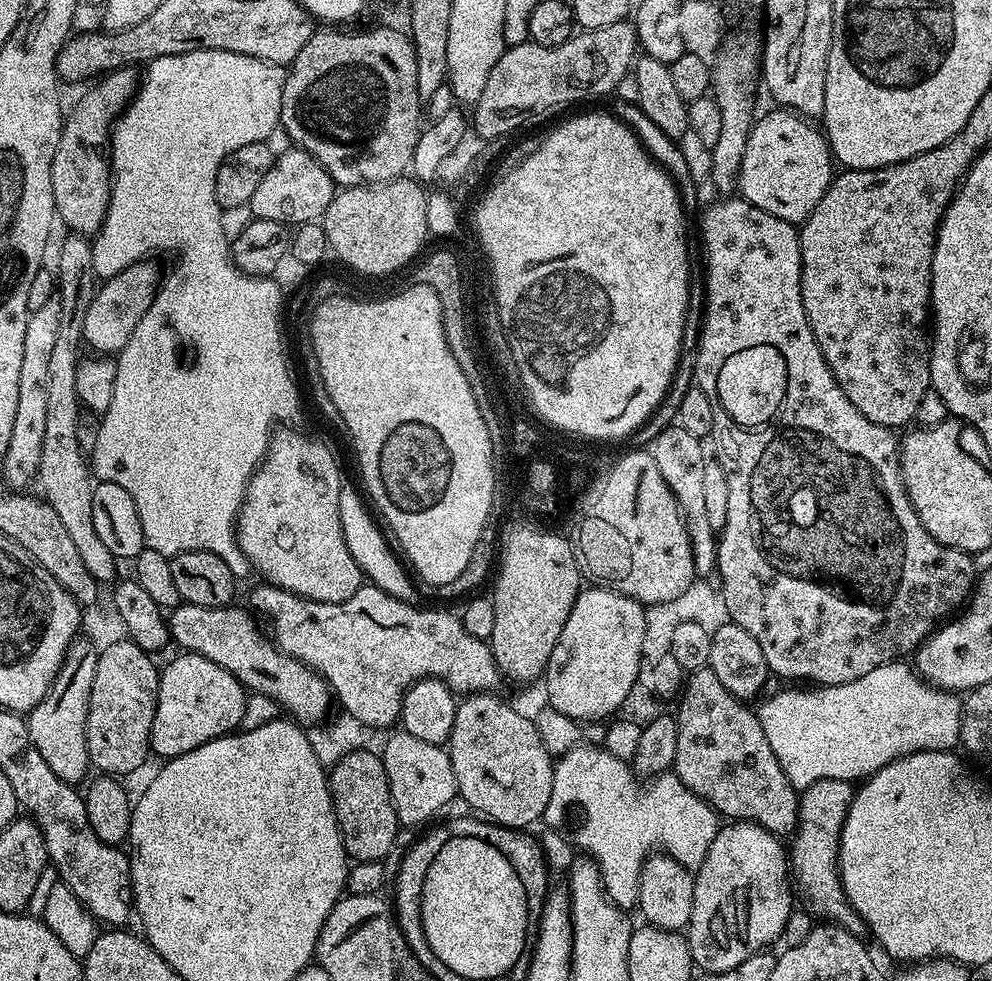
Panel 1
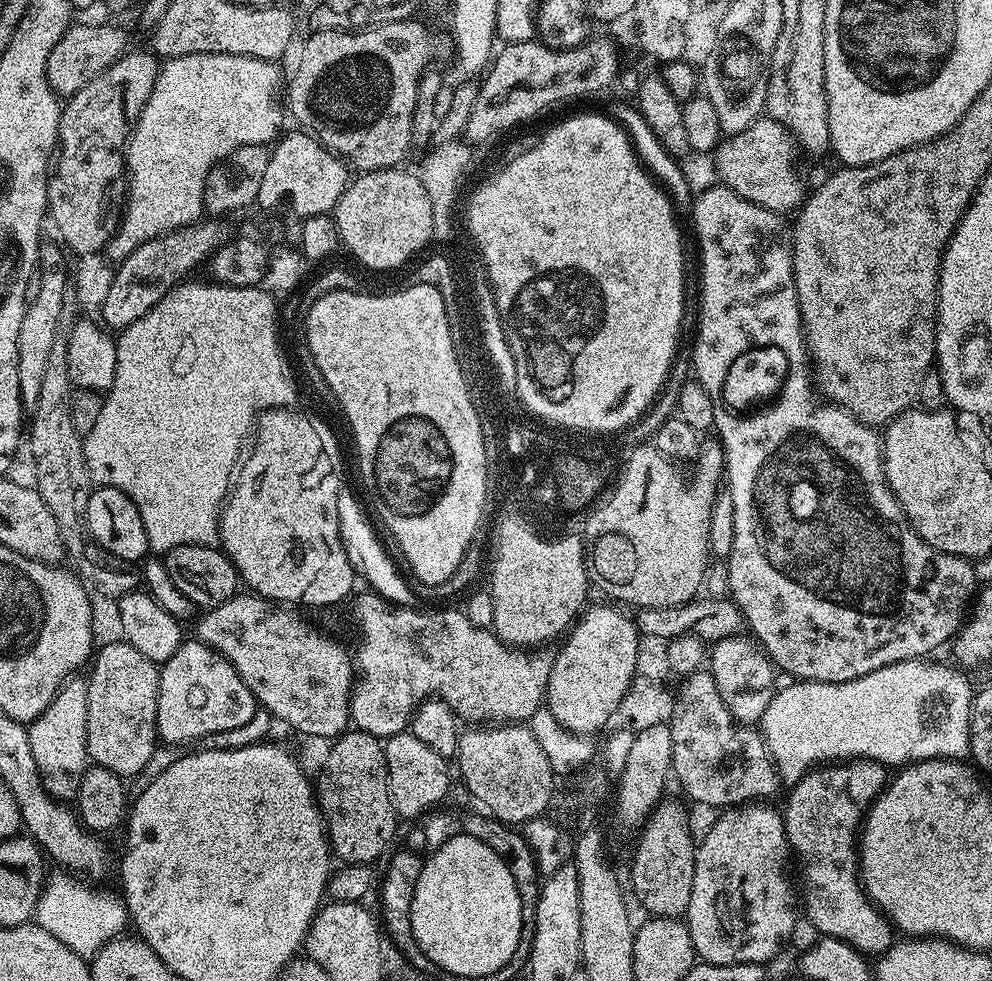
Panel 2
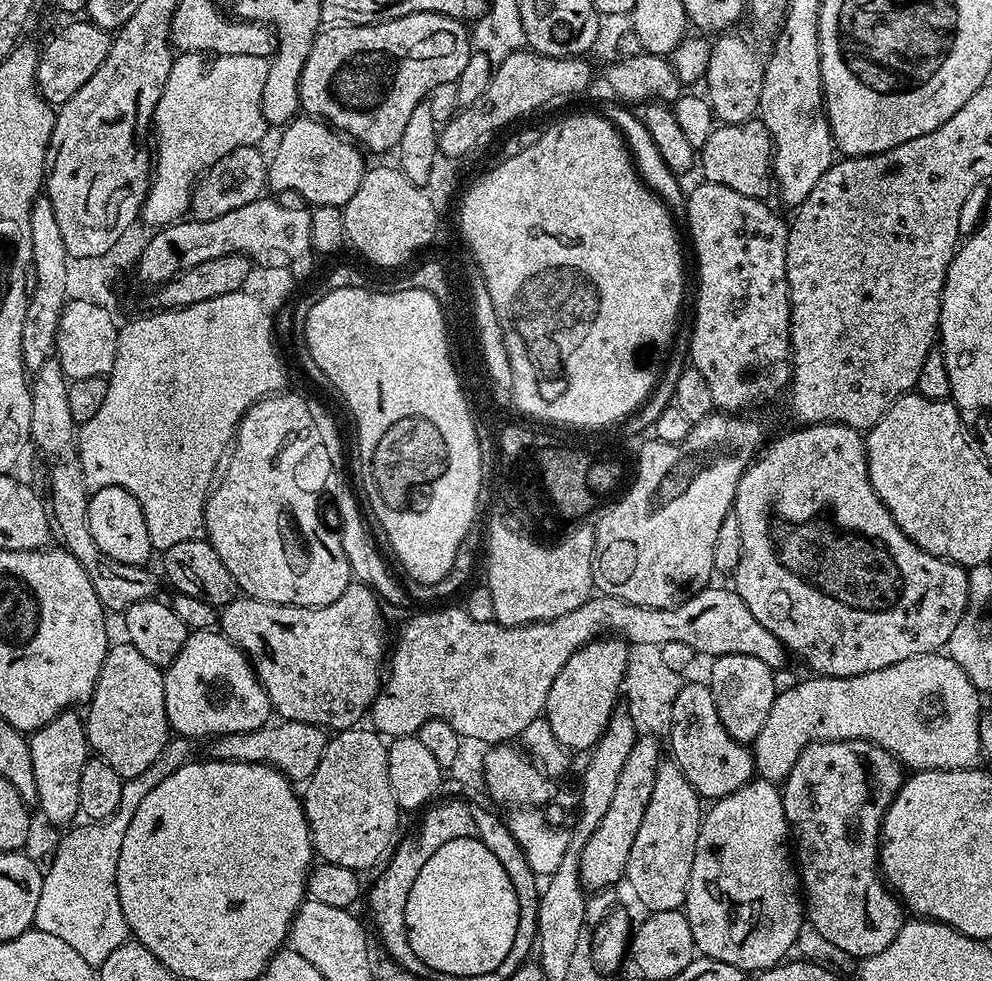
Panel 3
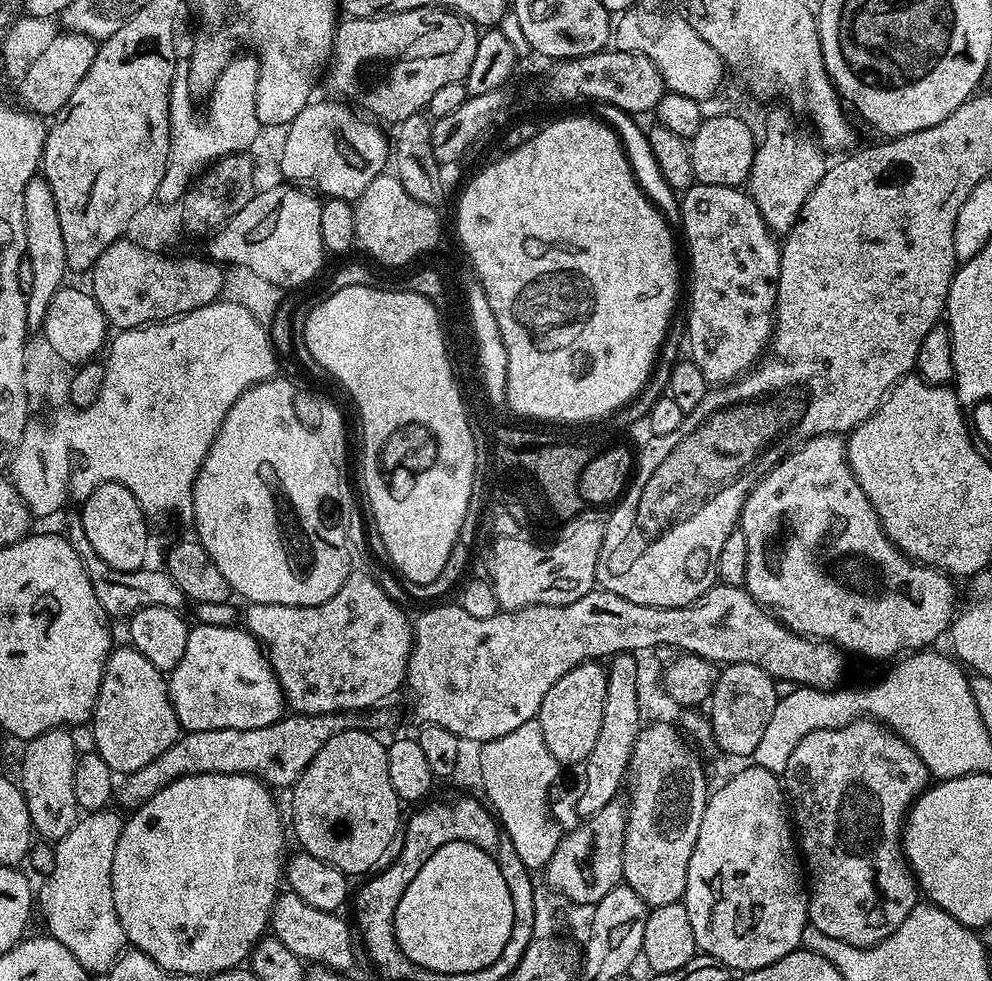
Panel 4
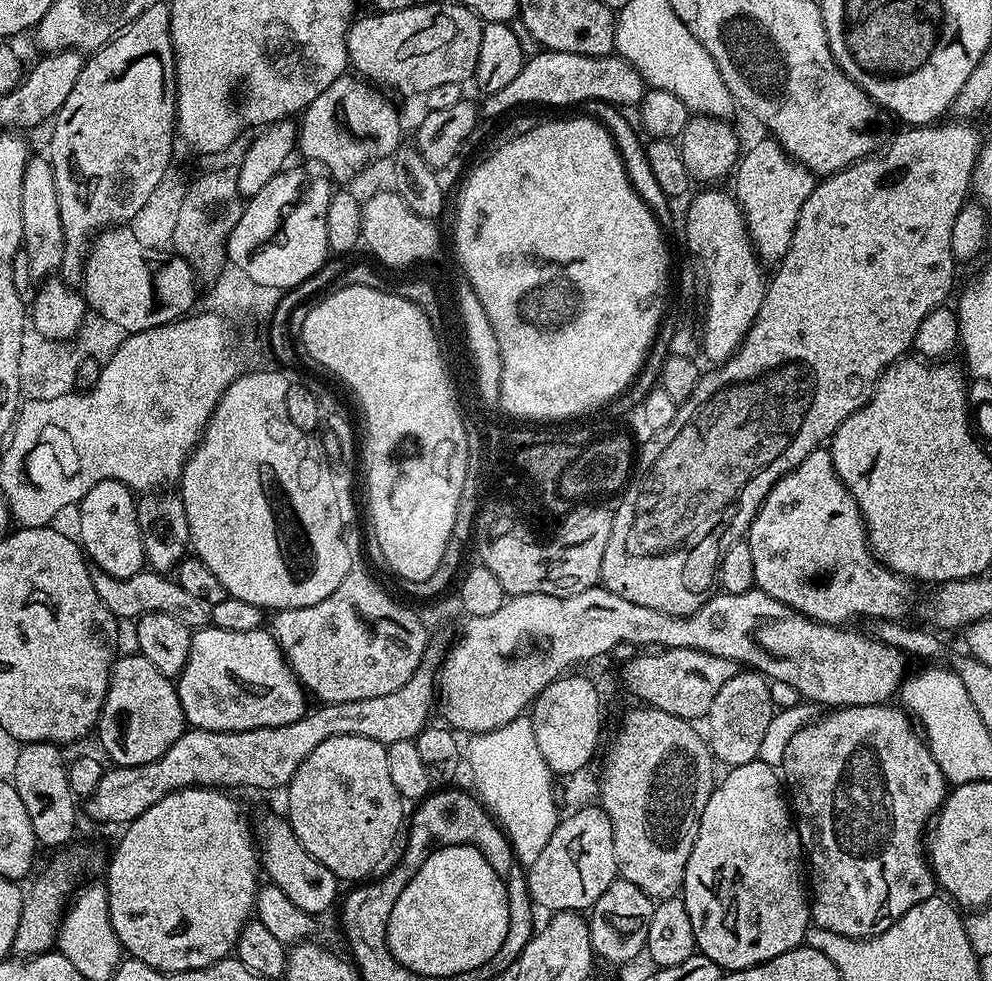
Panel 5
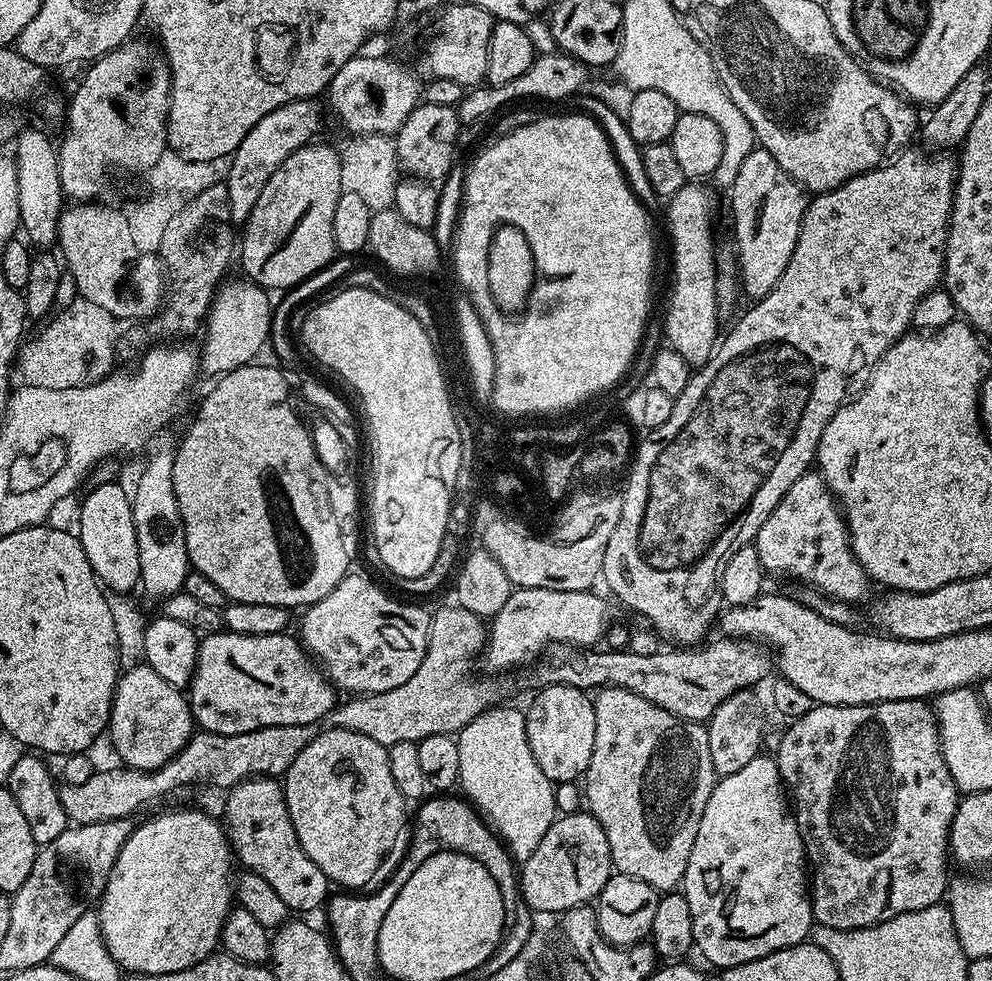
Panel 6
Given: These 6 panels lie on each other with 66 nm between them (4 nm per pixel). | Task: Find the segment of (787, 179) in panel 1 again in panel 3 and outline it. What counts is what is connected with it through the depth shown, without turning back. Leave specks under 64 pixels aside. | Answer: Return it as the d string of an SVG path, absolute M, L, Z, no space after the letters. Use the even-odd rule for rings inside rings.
M758 118L741 124L720 124L713 127L710 138L700 149L700 167L705 181L718 186L730 186L738 194L767 197L773 187L772 175L772 139L766 126Z

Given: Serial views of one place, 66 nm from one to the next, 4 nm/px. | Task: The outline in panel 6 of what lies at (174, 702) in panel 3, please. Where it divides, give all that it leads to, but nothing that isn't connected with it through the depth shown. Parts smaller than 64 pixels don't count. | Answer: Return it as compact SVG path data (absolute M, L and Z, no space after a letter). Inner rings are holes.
M221 630L208 635L199 641L196 650L196 669L192 675L192 682L186 689L188 703L192 705L192 719L197 729L229 736L230 734L246 734L250 730L258 730L266 726L298 726L299 724L315 725L316 720L323 721L328 713L338 703L338 692L326 679L323 671L314 663L311 656L304 650L299 639L289 634L270 634L269 636L247 636L246 634L234 634L227 630Z

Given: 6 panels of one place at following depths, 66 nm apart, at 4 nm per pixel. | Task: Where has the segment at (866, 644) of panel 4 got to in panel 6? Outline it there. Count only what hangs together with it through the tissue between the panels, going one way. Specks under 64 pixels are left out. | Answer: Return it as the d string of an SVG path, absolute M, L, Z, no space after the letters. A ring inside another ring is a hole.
M819 471L805 472L802 478L798 478L798 482L794 482L794 486L790 486L790 490L786 490L782 502L774 506L770 518L762 522L754 543L765 573L772 575L773 572L776 576L789 576L792 580L801 580L801 585L816 588L834 600L860 602L868 592L870 581L864 572L864 567L856 561L856 555L852 552L844 513Z

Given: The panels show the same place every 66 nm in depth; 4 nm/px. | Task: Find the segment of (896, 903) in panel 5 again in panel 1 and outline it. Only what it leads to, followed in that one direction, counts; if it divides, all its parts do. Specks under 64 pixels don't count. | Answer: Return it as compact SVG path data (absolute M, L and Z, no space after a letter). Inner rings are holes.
M823 780L799 793L798 822L790 840L790 868L798 888L800 883L801 890L812 903L811 911L821 921L841 924L846 930L860 934L865 931L864 923L848 905L839 869L840 831L846 822L853 795L853 785L847 780Z

